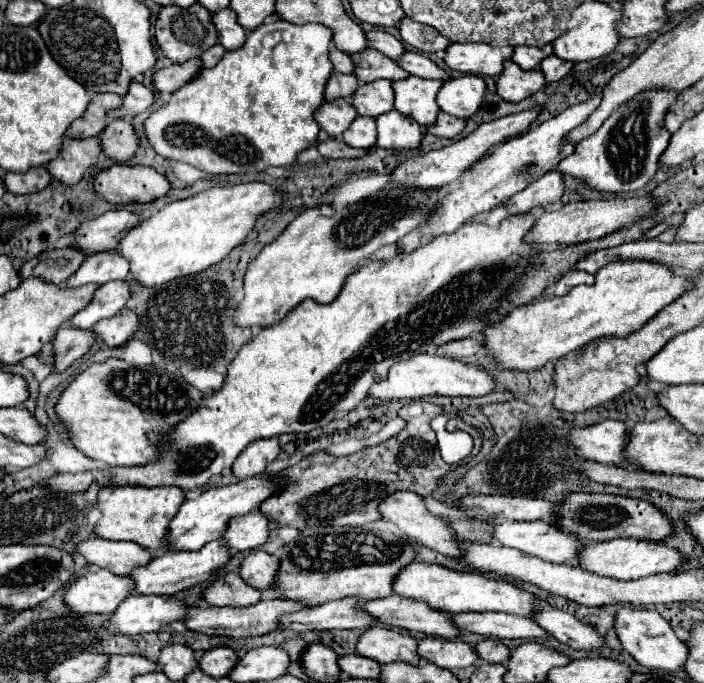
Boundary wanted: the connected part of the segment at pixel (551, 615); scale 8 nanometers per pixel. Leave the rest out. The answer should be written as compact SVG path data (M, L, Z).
M548 604L536 608L532 614L532 620L536 624L540 624L540 628L544 628L550 636L554 636L556 640L560 640L576 650L598 650L604 644L604 640L592 626L588 626L588 624L580 622L576 616L572 616L564 610L552 608Z

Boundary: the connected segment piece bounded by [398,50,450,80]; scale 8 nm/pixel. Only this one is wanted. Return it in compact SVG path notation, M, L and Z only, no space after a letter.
M406 52L398 64L410 72L412 76L418 76L418 78L438 78L438 80L450 80L450 76L440 68L436 66L428 56L420 54L420 52Z

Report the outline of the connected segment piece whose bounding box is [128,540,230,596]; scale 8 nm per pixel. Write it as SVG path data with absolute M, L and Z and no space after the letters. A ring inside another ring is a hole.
M222 540L210 542L194 552L164 552L162 556L152 558L146 566L134 568L128 576L134 582L132 594L158 594L158 596L174 596L194 584L208 582L212 572L220 570L230 560L230 552L222 548Z

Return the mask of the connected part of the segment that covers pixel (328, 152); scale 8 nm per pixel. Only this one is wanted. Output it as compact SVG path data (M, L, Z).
M328 138L324 142L318 142L318 152L324 158L360 158L368 154L366 150L354 150L348 144L344 144L342 138Z

